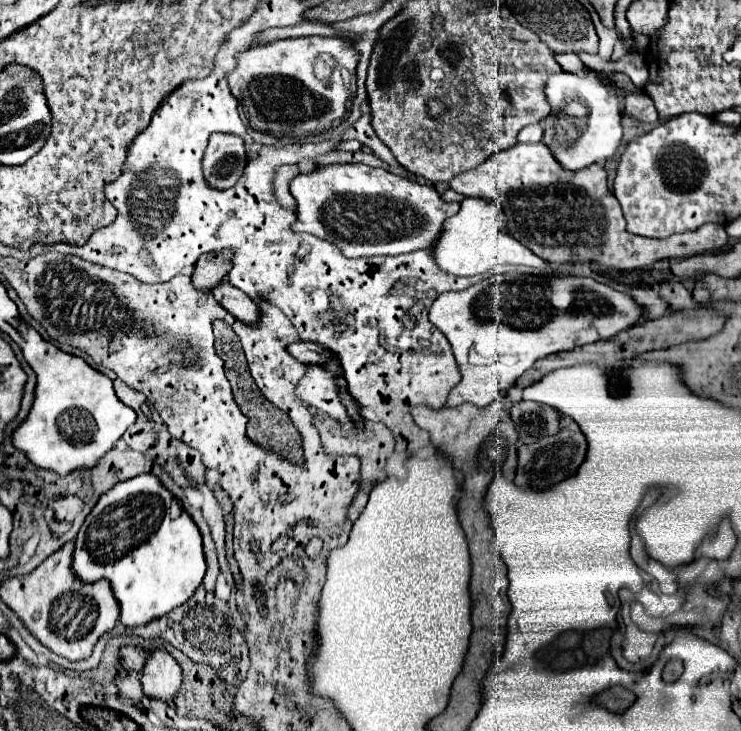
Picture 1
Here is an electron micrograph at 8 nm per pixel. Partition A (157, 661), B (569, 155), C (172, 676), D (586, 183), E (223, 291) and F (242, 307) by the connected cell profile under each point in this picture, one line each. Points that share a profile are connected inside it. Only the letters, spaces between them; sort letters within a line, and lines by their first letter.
A C
B
D
E F

